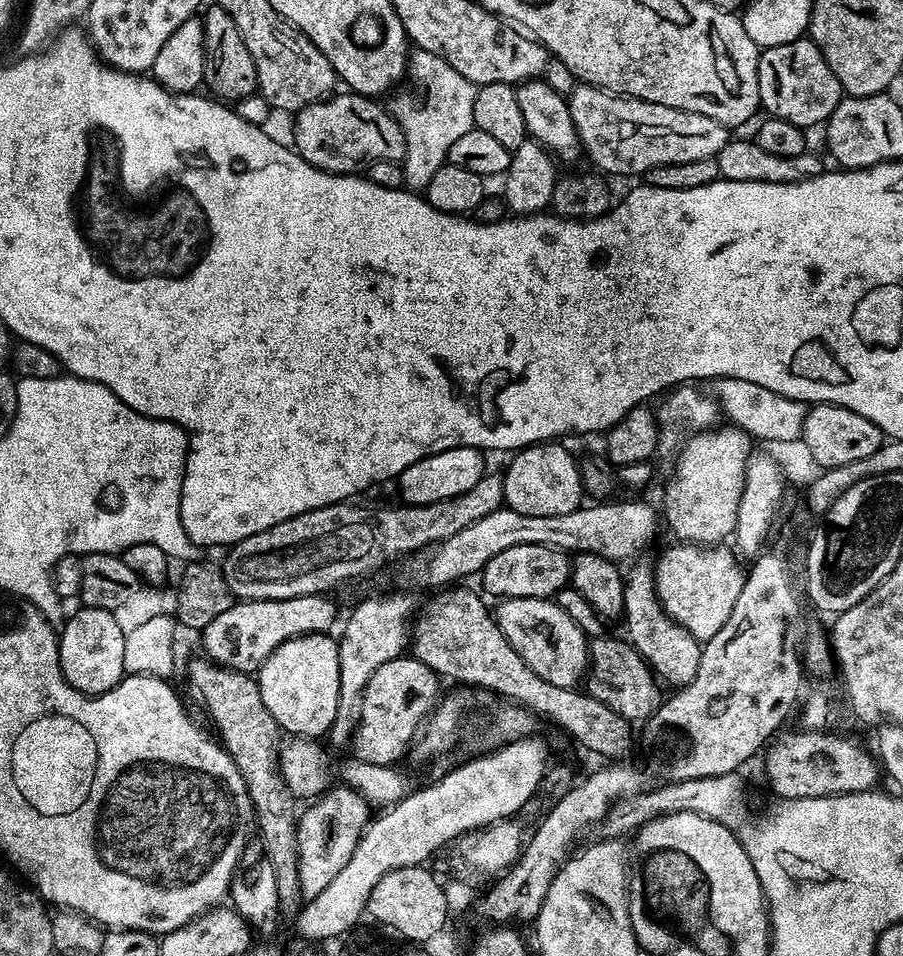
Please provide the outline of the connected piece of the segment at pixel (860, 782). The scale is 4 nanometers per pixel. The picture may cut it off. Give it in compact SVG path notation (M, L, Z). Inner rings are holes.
M832 730L799 731L777 735L763 753L768 784L780 800L871 792L877 787L876 779L882 776L882 768L871 751L868 753L844 736L835 736L837 733Z

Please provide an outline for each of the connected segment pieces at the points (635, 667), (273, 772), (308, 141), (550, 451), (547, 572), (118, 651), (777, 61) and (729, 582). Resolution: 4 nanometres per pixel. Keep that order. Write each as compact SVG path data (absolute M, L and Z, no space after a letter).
M605 634L591 641L588 650L586 684L587 680L588 695L598 698L598 702L610 706L614 714L626 718L629 722L643 722L660 709L661 681L627 639L615 640L611 634Z
M198 656L188 666L188 680L200 696L220 736L219 741L230 754L250 794L255 810L255 827L264 860L270 864L278 887L281 913L294 914L301 907L302 894L297 870L296 815L298 800L287 786L279 767L277 738L280 731L266 709L259 681L249 673L222 667Z
M333 94L317 104L311 104L295 113L296 125L292 128L292 136L296 139L295 151L300 153L306 163L312 164L315 168L321 168L327 172L342 172L345 174L355 173L363 169L374 160L395 160L404 159L404 131L396 117L392 115L387 107L379 108L375 99L367 96L347 94L339 96Z
M541 442L521 448L511 457L508 469L502 472L504 503L518 514L570 514L585 499L577 457L572 457L560 442Z
M510 546L510 550L502 550L502 554L494 554L490 562L486 562L478 580L484 583L483 591L495 598L538 598L547 600L555 597L561 588L569 583L572 574L570 556L558 548L546 546Z
M77 607L77 612L65 619L58 632L60 642L60 665L62 674L74 690L85 692L87 696L97 696L110 690L119 680L123 680L124 671L124 630L115 622L115 614L107 608Z
M810 38L765 48L758 58L758 94L760 108L768 116L777 116L805 130L823 125L842 99L842 89L822 50Z
M683 542L673 545L654 560L654 579L660 604L667 616L678 622L678 626L682 626L696 640L703 642L714 638L714 634L726 626L726 618L730 618L730 610L734 610L734 602L738 602L738 594L742 594L745 573L742 568L740 572L736 565L737 553L728 546L701 546Z

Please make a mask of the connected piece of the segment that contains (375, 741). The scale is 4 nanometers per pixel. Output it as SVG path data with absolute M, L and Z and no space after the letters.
M411 654L378 666L366 682L360 707L360 721L350 741L351 755L364 763L395 765L412 747L429 712L436 707L438 677Z

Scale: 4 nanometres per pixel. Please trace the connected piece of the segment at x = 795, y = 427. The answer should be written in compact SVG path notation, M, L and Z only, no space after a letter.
M721 376L714 384L714 395L723 411L735 427L747 432L753 441L769 440L772 444L792 444L804 435L804 419L808 413L805 401L786 398L766 390L766 386L757 386L755 382L746 382L743 378Z

